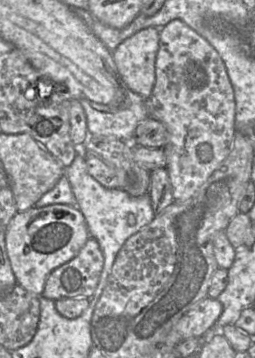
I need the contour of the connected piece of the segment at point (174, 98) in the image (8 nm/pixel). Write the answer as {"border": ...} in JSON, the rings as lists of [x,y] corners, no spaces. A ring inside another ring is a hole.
{"border":[[[174,19],[159,31],[159,49],[155,64],[156,79],[148,99],[148,114],[166,128],[167,143],[163,150],[172,196],[174,202],[184,202],[198,191],[231,151],[236,133],[234,90],[224,61],[217,50],[185,22]]]}

